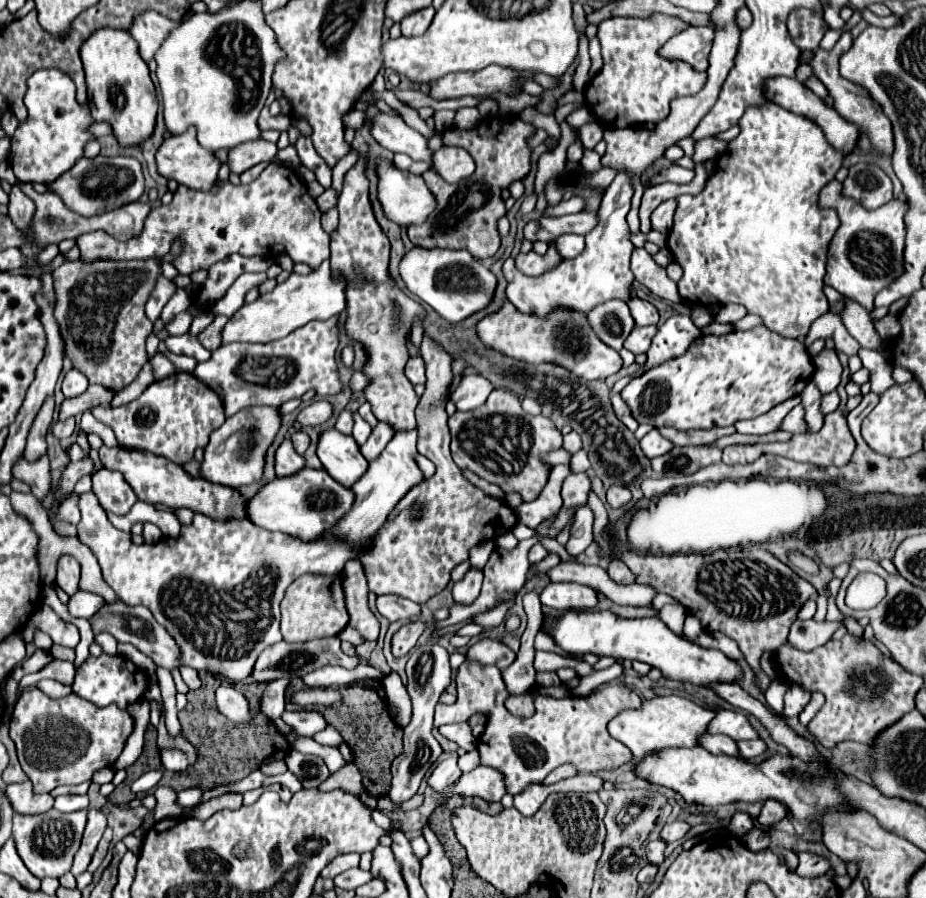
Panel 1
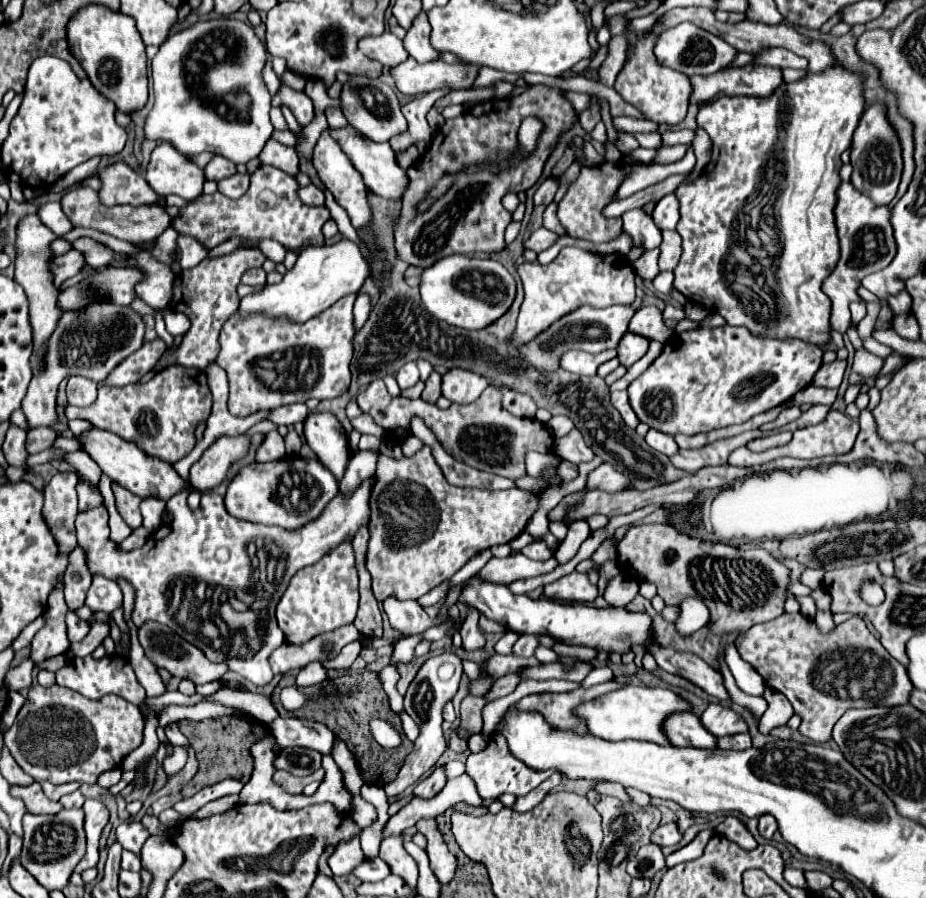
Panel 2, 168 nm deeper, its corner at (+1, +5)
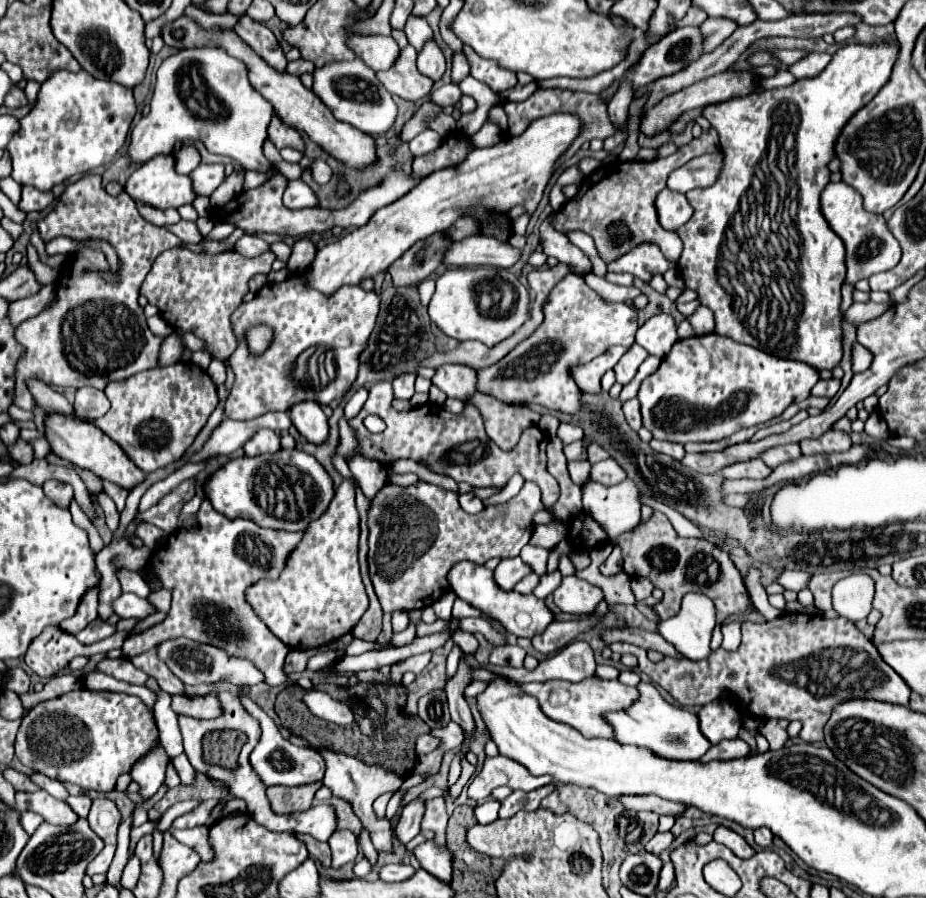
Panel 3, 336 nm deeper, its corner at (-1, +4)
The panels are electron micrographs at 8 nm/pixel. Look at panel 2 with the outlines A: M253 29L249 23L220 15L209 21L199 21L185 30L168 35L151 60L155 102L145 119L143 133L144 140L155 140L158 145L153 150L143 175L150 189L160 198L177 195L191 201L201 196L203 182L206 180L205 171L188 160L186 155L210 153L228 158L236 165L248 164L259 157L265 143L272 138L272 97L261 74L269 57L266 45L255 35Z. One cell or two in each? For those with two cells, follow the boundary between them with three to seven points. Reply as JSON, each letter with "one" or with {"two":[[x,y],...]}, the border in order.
{"A":{"two":[[158,143],[160,141],[168,141],[185,155]]}}

